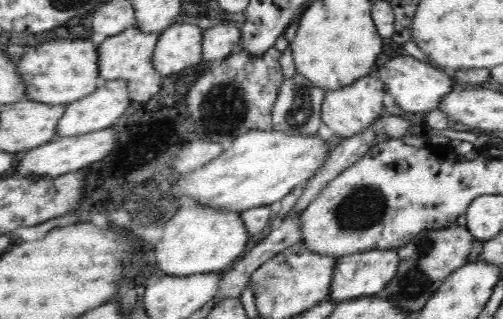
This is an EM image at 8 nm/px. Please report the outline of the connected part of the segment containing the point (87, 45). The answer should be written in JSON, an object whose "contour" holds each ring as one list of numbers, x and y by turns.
{"contour":[[72,38,56,42,32,42,38,46,25,46,25,52,17,71,28,89,24,100,43,102,44,104,70,104,75,100,93,94,100,86,98,64,98,46,92,40]]}

